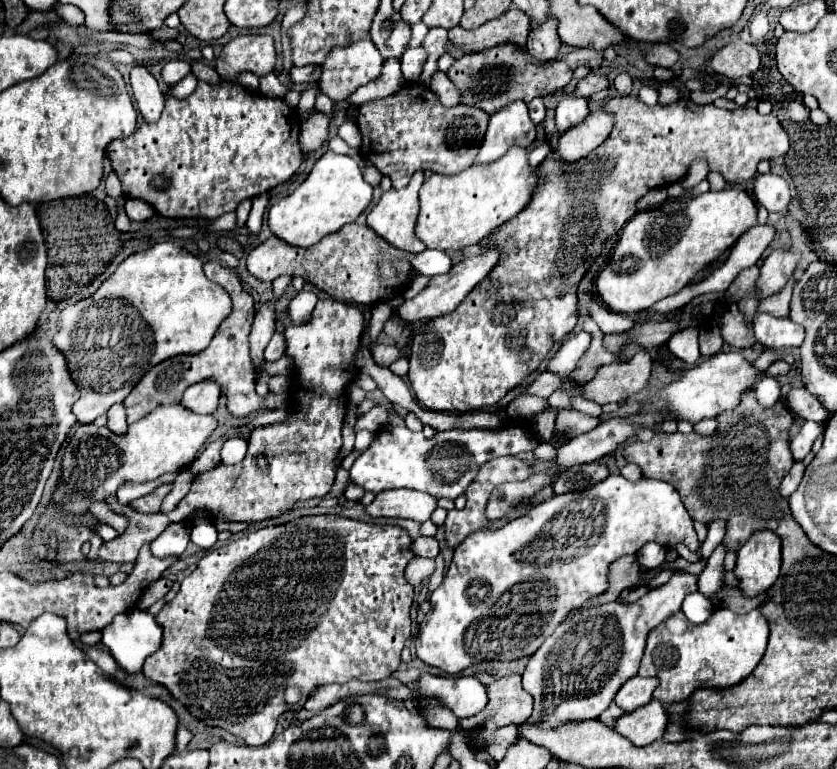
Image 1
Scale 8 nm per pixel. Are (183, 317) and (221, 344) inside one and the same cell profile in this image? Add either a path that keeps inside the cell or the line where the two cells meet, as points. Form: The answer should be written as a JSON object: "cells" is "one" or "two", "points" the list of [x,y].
{"cells":"two","points":[[172,358],[173,356],[183,354],[198,354],[209,346],[219,326],[231,313],[232,303]]}

